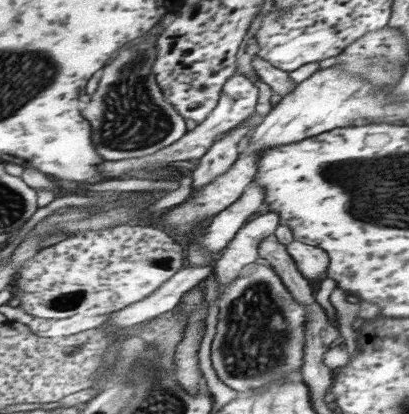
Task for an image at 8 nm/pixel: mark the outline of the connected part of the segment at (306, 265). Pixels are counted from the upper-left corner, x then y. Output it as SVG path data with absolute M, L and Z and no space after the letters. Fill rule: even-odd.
M295 240L287 247L289 254L295 259L302 275L311 282L318 280L322 274L326 274L331 264L331 257L326 250L320 247L310 246Z

